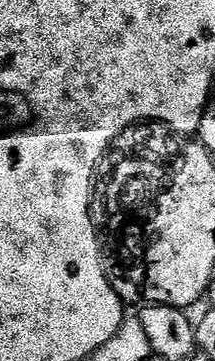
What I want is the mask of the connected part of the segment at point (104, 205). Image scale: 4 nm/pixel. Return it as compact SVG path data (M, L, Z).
M139 123L119 135L102 159L92 190L94 230L98 233L98 245L102 249L102 266L108 283L117 290L138 285L150 266L150 253L158 241L160 218L174 205L174 184L178 181L178 165L186 149L195 144L189 136L175 133L157 123Z

